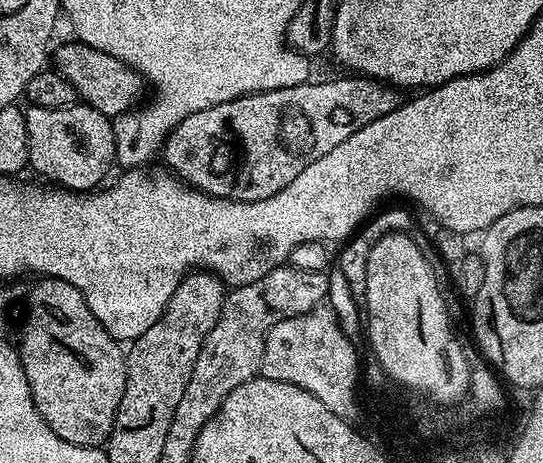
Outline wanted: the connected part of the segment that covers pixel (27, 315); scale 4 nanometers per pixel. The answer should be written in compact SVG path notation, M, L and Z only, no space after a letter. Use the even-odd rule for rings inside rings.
M41 278L40 283L28 295L28 304L24 307L24 324L20 327L18 350L20 364L26 373L26 381L30 385L32 400L36 412L62 437L62 441L70 441L83 447L99 447L107 444L108 434L112 431L114 417L118 405L122 401L122 393L126 389L126 351L117 340L90 313L90 305L86 305L86 297L61 279Z

